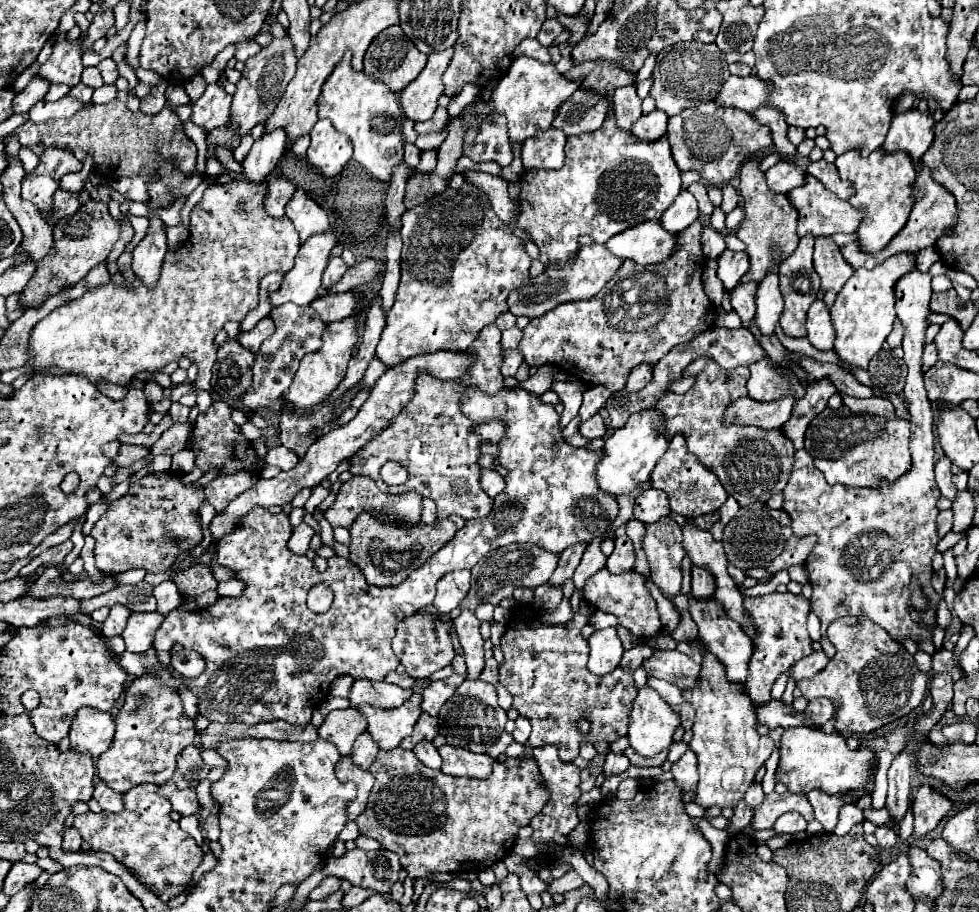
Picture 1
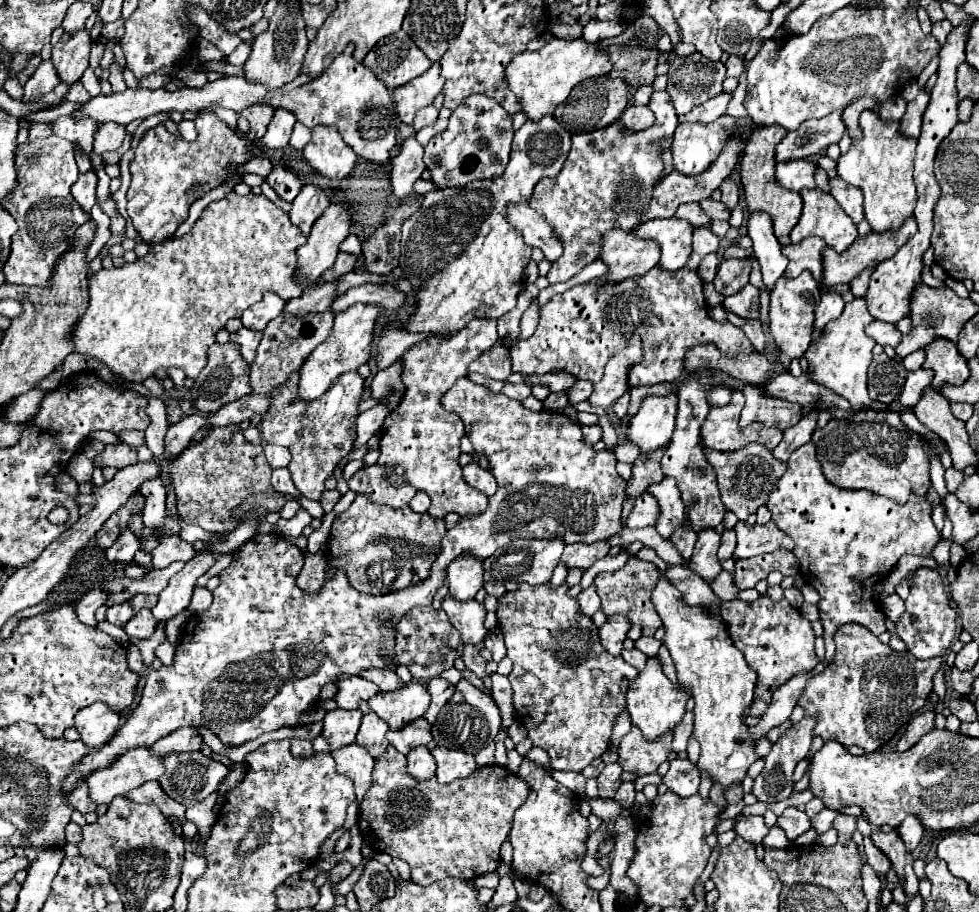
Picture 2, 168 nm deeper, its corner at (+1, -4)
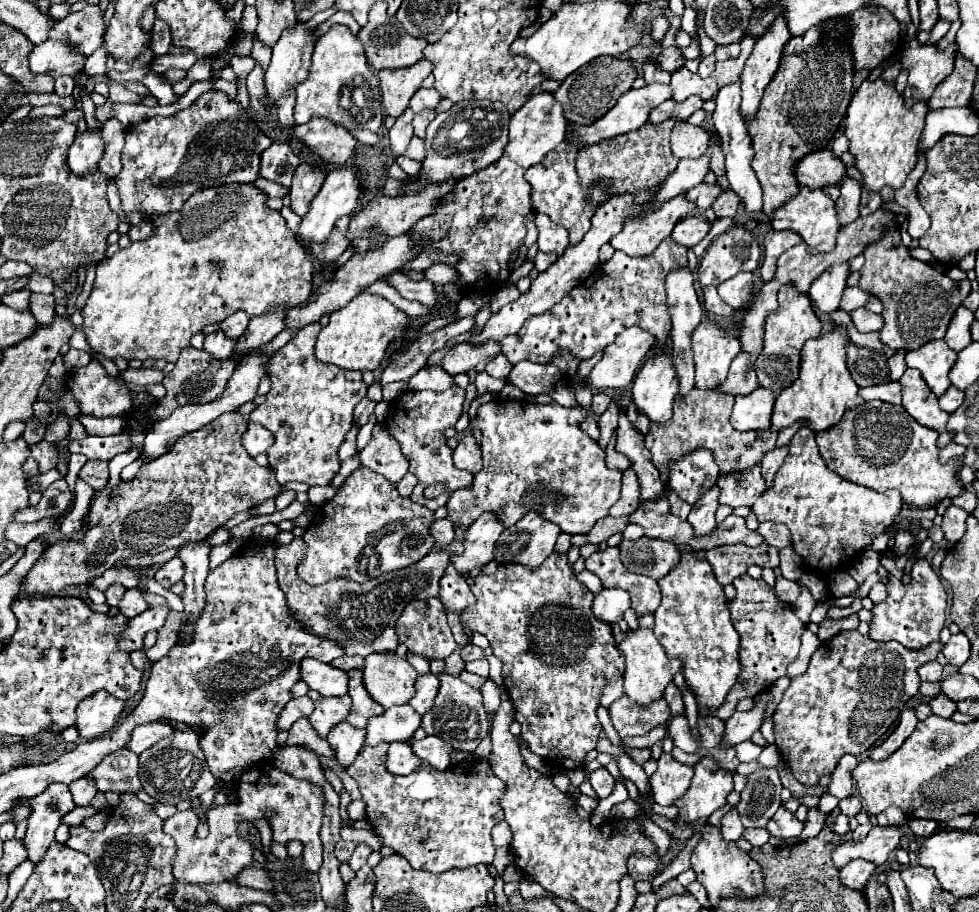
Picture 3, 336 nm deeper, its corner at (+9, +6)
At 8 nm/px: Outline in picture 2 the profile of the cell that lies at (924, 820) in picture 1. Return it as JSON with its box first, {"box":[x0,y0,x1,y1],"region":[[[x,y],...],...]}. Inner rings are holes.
{"box":[898,814,924,852],"region":[[[910,814],[910,818],[906,818],[900,824],[898,832],[900,832],[900,836],[902,836],[904,844],[906,844],[906,850],[910,852],[920,844],[920,840],[924,836],[924,826],[922,826],[922,822],[918,822],[918,818],[914,818],[914,814]]]}

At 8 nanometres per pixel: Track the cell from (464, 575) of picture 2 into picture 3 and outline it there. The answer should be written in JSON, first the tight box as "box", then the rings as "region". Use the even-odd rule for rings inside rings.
{"box":[452,512,506,572],"region":[[[494,512],[482,514],[464,536],[464,554],[452,556],[452,564],[462,572],[482,568],[494,560],[494,548],[506,526],[494,516]]]}

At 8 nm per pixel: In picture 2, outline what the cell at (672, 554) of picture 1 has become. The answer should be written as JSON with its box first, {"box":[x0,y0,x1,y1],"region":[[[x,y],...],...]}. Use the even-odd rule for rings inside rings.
{"box":[652,576,758,790],"region":[[[660,576],[652,590],[652,604],[666,628],[664,644],[676,664],[678,682],[686,686],[696,702],[694,706],[694,738],[700,742],[698,770],[712,778],[712,784],[722,784],[728,790],[732,784],[740,784],[750,768],[758,760],[756,742],[750,740],[748,726],[744,724],[744,710],[754,702],[756,674],[748,668],[740,650],[734,648],[730,634],[722,622],[706,614],[700,607],[686,606],[682,594]]]}

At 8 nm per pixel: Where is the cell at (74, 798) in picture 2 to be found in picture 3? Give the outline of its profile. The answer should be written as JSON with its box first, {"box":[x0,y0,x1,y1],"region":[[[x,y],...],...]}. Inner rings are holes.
{"box":[24,784,74,864],"region":[[[50,784],[42,794],[32,798],[32,814],[28,818],[24,846],[34,864],[42,860],[44,852],[54,842],[58,824],[70,810],[74,810],[74,802],[66,784]]]}

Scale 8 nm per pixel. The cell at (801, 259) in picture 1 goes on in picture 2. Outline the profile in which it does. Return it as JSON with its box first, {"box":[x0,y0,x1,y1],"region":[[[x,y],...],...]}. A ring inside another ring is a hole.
{"box":[770,270,820,368],"region":[[[804,270],[798,278],[786,278],[782,276],[774,290],[770,292],[770,332],[780,348],[780,362],[788,368],[790,360],[800,358],[812,340],[812,322],[814,322],[814,308],[818,304],[820,290],[814,276]]]}

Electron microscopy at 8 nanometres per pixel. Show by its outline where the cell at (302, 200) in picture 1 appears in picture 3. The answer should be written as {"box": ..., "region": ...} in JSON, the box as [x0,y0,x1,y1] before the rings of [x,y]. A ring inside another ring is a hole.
{"box":[290,164,326,216],"region":[[[300,164],[294,170],[294,180],[290,186],[290,200],[292,200],[290,208],[298,216],[306,216],[306,212],[310,210],[310,202],[314,200],[318,190],[322,188],[324,180],[326,180],[326,172],[316,166]]]}

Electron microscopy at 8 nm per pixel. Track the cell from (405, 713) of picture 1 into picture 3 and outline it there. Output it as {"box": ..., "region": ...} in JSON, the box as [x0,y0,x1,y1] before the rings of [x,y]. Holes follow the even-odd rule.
{"box":[364,654,418,708],"region":[[[370,654],[364,658],[364,686],[384,708],[406,704],[414,696],[418,672],[396,654]]]}

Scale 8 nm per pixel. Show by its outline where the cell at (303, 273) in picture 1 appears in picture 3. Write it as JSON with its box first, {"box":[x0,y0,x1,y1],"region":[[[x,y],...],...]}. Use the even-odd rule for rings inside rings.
{"box":[300,166,362,246],"region":[[[346,166],[346,168],[336,168],[328,174],[328,178],[324,180],[324,186],[320,188],[320,192],[316,194],[314,202],[312,202],[312,208],[310,212],[302,218],[302,224],[300,224],[300,234],[304,238],[304,244],[310,246],[310,240],[316,240],[316,242],[324,242],[326,236],[332,232],[334,228],[334,222],[342,216],[348,216],[356,210],[358,206],[358,200],[360,200],[360,192],[362,192],[362,182],[358,180],[356,176],[356,170],[352,166]]]}

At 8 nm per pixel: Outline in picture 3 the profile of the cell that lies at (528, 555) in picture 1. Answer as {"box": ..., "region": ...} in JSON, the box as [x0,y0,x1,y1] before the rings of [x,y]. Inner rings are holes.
{"box":[494,510,562,568],"region":[[[530,510],[514,528],[508,528],[494,550],[494,558],[500,564],[516,562],[538,568],[552,552],[556,538],[562,530],[558,524],[542,518],[540,512]]]}

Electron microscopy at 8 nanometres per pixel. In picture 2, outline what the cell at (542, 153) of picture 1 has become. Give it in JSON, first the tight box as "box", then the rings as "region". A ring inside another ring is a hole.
{"box":[400,115,570,336],"region":[[[553,115],[544,116],[538,124],[524,124],[512,142],[506,176],[492,180],[470,182],[470,186],[446,188],[424,194],[420,208],[402,224],[400,238],[400,268],[412,282],[414,312],[404,322],[406,332],[424,332],[434,336],[452,336],[474,318],[500,318],[516,308],[516,298],[524,286],[524,268],[532,260],[532,248],[522,242],[520,234],[506,220],[506,206],[510,202],[528,202],[532,188],[542,178],[560,174],[566,154],[570,150],[570,134],[558,124]]]}

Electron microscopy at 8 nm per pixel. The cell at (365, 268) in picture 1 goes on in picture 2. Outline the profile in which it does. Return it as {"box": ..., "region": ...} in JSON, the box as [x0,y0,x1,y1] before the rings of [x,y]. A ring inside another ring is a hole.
{"box":[284,280,338,316],"region":[[[338,280],[328,282],[328,284],[310,286],[304,290],[302,296],[286,302],[284,312],[292,312],[296,316],[302,316],[308,312],[326,312],[330,308],[332,300],[336,298],[336,290],[338,290]]]}

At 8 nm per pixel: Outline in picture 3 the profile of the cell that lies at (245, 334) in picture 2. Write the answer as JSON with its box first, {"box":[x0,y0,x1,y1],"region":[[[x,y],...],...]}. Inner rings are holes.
{"box":[204,330,236,358],"region":[[[222,330],[212,332],[204,338],[204,350],[210,352],[214,358],[230,358],[232,350],[236,346],[236,340],[230,340],[222,334]]]}

